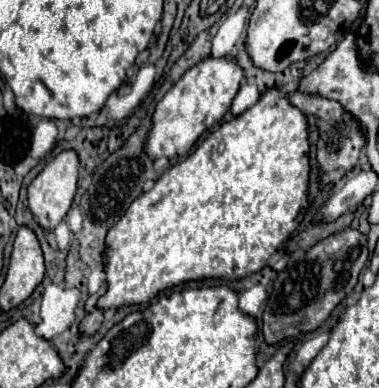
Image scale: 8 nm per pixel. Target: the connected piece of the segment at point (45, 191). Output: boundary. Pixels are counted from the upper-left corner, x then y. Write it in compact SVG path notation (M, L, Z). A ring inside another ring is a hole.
M63 150L53 160L49 160L45 164L45 168L31 182L31 186L29 186L29 208L45 230L53 230L69 212L75 190L77 190L77 170L79 170L77 152L75 150Z

